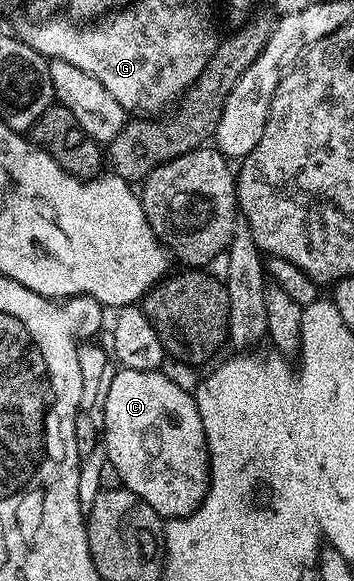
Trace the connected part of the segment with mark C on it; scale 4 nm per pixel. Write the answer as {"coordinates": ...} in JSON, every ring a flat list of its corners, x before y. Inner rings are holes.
{"coordinates":[[123,367,109,376,100,403,100,437,104,442,110,464,120,473,122,486,136,493,156,513,166,519,183,519,191,515,204,501,210,488,210,454,206,452,204,425,200,421,194,396,161,370,141,371]]}

